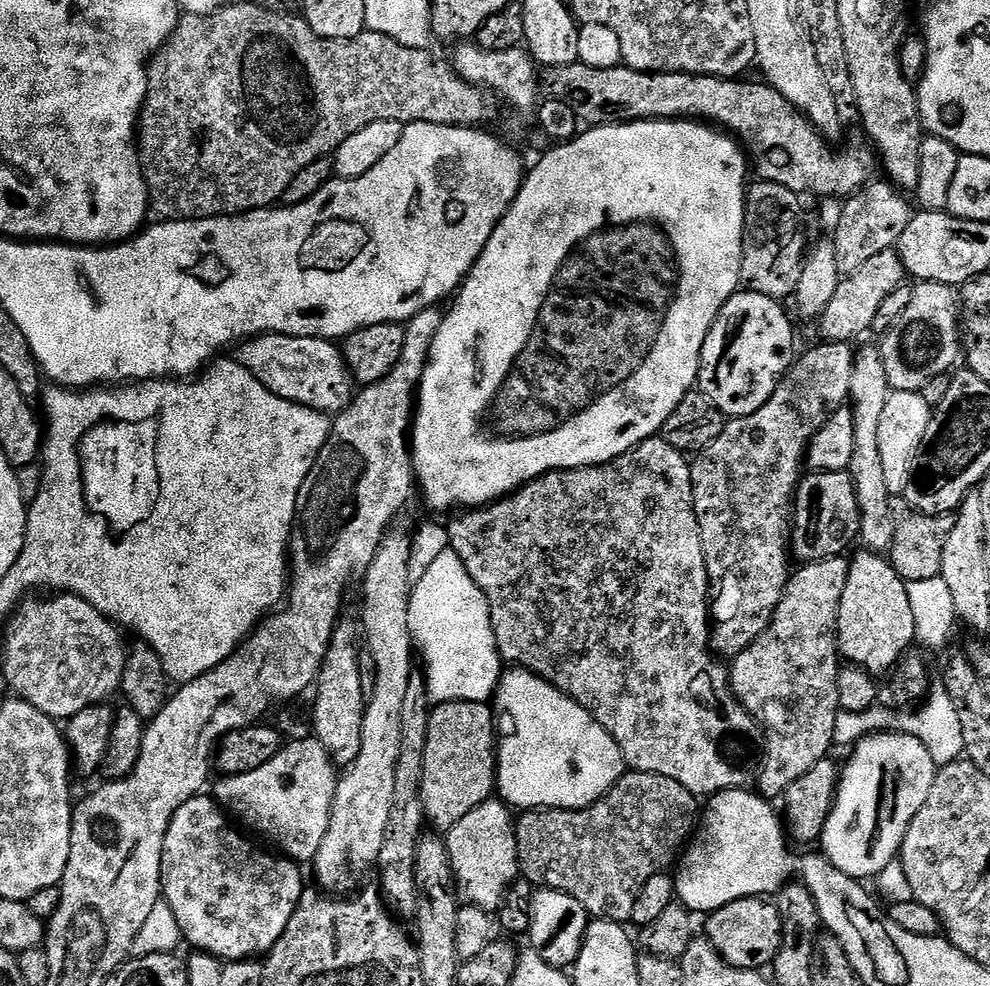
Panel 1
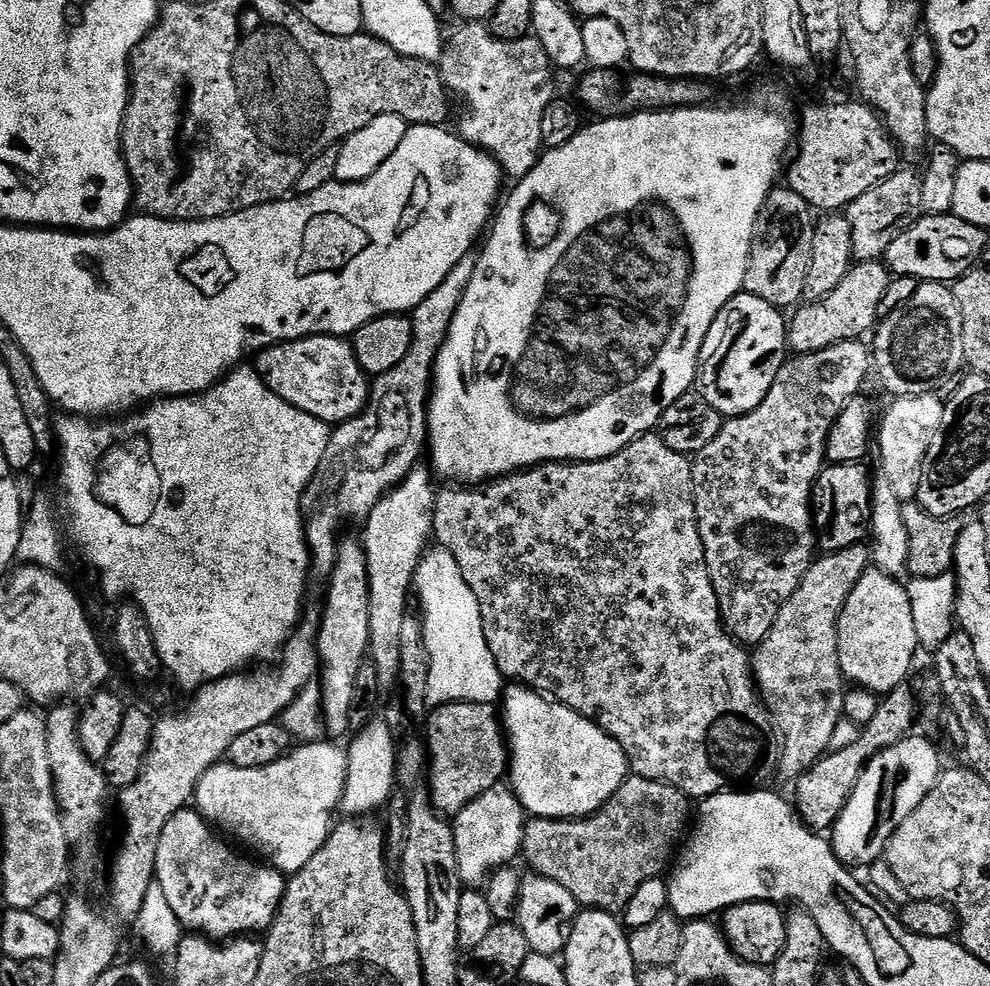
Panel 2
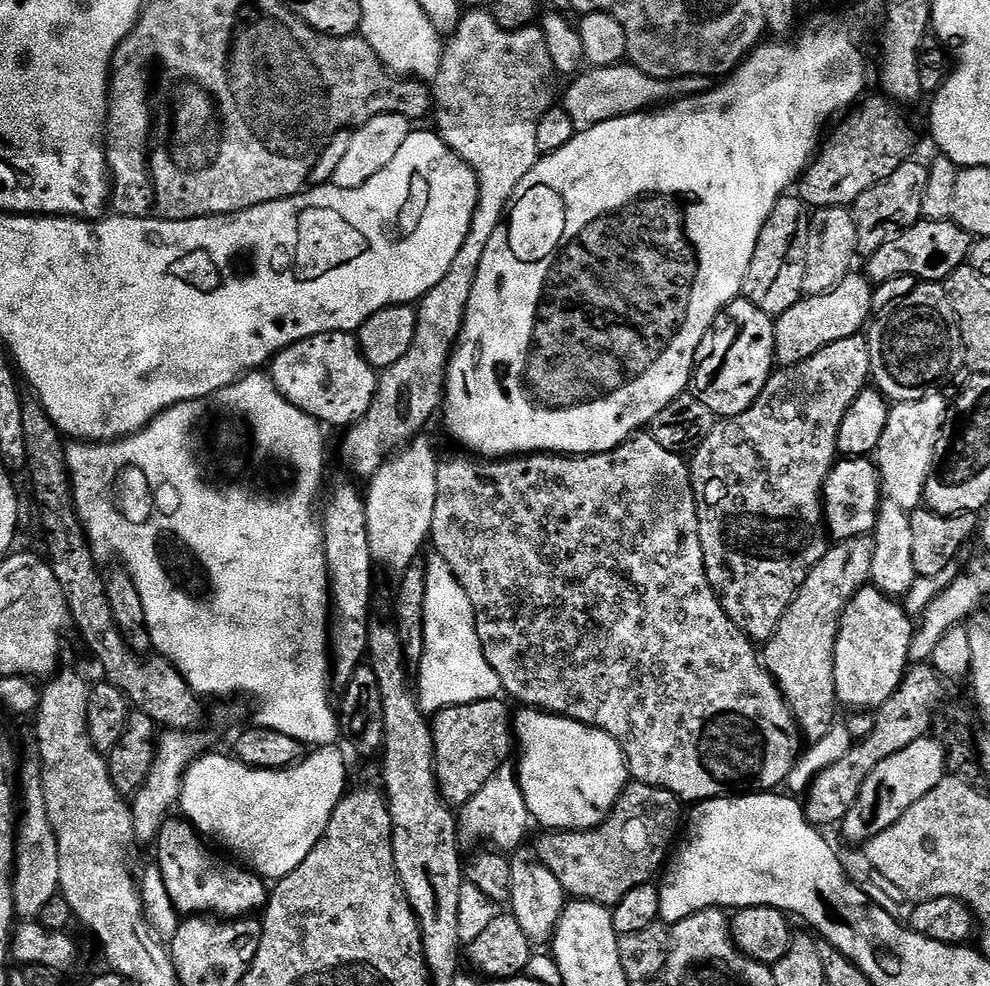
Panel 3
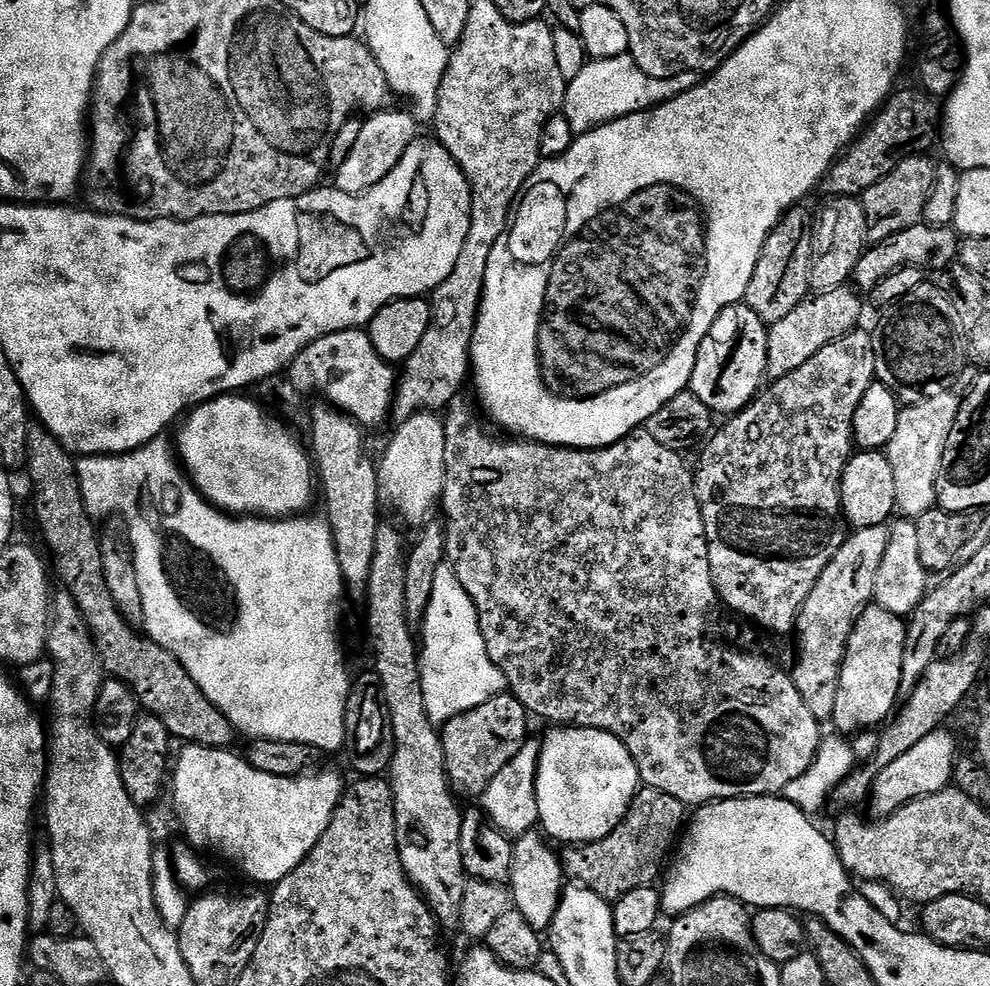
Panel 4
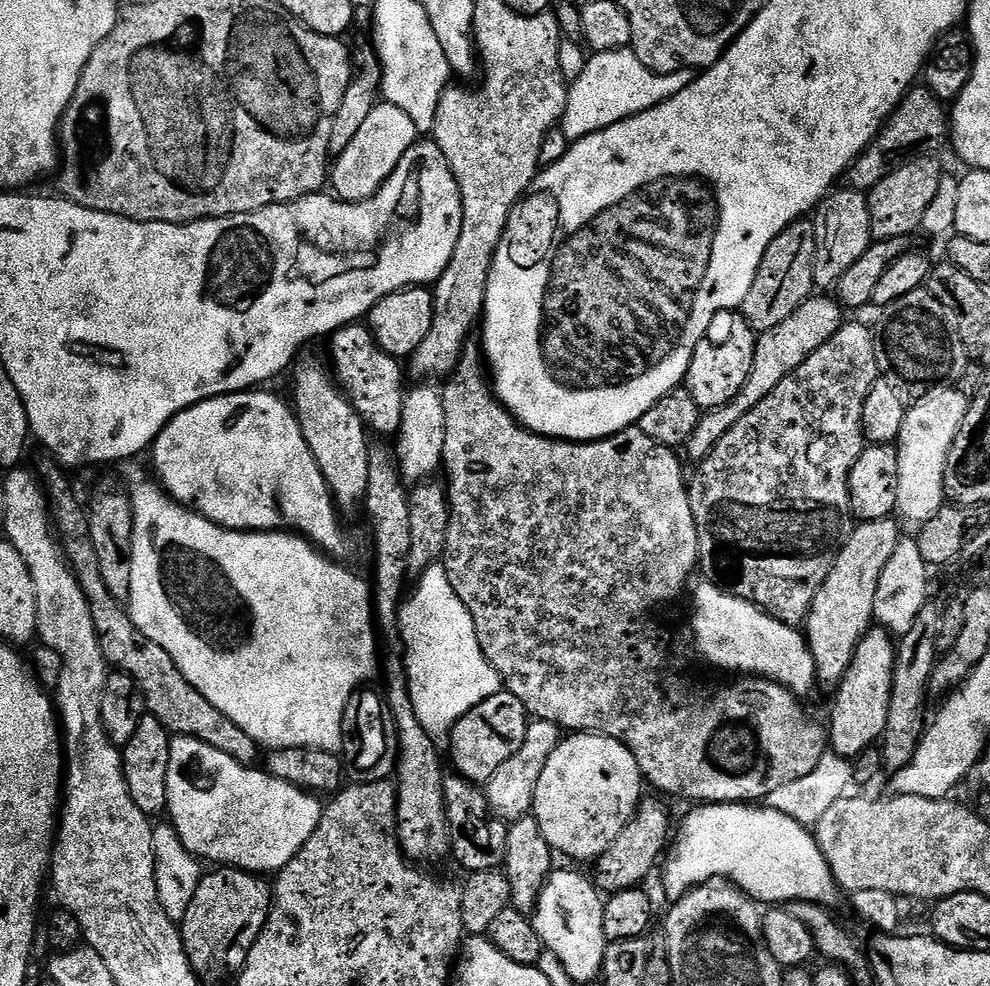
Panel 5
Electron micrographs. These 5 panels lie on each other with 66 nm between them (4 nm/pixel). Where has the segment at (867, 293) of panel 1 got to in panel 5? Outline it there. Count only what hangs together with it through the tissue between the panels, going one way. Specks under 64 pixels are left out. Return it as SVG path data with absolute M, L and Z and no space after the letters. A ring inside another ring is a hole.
M813 294L802 302L802 306L798 306L798 310L794 310L794 314L790 314L790 318L778 322L778 326L770 330L759 333L756 338L754 362L750 370L750 378L746 378L746 386L742 386L740 393L728 404L707 411L695 427L694 434L689 438L686 451L694 459L693 461L704 460L717 442L737 422L746 418L746 414L750 414L750 410L754 410L754 406L758 406L758 402L762 402L762 398L766 398L766 394L770 394L770 390L774 390L774 386L778 386L782 378L798 370L798 366L802 366L802 362L806 362L806 358L814 354L814 350L830 342L830 338L834 338L834 334L838 334L838 330L844 327L846 323L844 315L846 312L839 300L828 294Z

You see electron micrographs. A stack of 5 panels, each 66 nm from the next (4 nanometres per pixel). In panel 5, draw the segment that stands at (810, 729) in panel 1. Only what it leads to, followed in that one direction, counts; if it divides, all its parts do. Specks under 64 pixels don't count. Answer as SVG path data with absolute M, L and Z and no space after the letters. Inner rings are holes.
M895 519L866 520L857 523L852 536L844 541L842 550L826 578L822 590L814 598L806 621L808 648L816 663L816 679L821 685L839 685L850 670L858 642L874 624L874 594L878 594L878 578L890 562L890 554L902 539Z

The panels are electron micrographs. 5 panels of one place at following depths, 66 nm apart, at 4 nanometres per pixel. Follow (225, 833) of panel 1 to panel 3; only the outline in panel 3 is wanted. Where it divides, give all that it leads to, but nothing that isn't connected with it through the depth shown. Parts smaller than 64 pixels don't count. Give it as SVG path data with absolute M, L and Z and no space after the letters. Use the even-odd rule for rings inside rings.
M165 819L164 825L160 827L160 835L154 841L157 860L155 863L164 873L164 880L168 883L172 901L176 903L176 909L181 914L248 918L259 913L267 905L270 888L265 878L239 863L231 864L230 861L215 856L207 848L205 837L197 832L188 820L172 819Z

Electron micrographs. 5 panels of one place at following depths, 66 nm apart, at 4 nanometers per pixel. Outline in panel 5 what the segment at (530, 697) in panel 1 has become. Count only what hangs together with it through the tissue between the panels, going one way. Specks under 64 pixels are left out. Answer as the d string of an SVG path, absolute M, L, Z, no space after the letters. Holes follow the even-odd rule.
M596 732L568 734L561 739L554 754L550 754L550 762L546 762L542 778L538 778L531 815L536 817L538 826L542 826L546 842L559 855L561 852L572 860L596 862L602 854L606 854L606 850L610 850L610 846L614 846L614 842L618 842L636 815L642 799L640 784L640 767L625 744L609 736L599 736Z

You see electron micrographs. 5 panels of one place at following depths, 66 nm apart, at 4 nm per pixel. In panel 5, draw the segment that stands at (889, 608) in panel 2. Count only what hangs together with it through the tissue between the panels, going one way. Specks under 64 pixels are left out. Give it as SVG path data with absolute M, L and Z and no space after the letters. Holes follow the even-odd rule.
M879 626L869 628L862 642L858 642L850 670L835 689L836 701L832 704L832 728L830 724L828 742L831 751L844 760L855 761L868 747L881 743L886 730L886 714L890 714L890 690L892 689L892 671L896 665L896 649L897 645L894 643L891 632Z

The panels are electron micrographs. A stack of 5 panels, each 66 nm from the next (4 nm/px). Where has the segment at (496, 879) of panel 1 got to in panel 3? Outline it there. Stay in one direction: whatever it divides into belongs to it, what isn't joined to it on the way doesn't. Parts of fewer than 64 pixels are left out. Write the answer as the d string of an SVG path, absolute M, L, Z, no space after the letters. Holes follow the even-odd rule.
M505 766L497 770L494 778L470 798L470 802L463 805L458 816L458 827L465 837L473 836L476 840L485 840L488 844L493 844L493 849L516 850L525 843L528 836L528 824L530 825L530 813L528 803L518 779L518 772L515 767Z

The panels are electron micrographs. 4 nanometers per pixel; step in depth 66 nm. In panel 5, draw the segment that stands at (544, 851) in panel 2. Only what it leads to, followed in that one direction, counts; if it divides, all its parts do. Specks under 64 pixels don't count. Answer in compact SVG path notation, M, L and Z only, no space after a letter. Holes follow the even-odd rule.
M641 799L636 815L618 838L618 842L614 842L614 846L610 846L610 850L606 850L606 854L602 854L599 858L599 887L605 893L611 894L643 885L645 883L643 880L655 870L656 863L658 863L657 868L661 863L662 857L669 847L668 835L671 832L674 832L674 826L672 830L672 820L668 817L667 806L660 800Z

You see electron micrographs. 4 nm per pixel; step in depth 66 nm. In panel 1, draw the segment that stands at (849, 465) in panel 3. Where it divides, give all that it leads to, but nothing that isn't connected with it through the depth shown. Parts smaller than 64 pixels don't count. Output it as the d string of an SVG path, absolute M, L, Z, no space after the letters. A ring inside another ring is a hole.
M812 472L801 479L796 488L792 510L790 552L804 564L844 556L860 534L860 511L854 482L848 472Z

